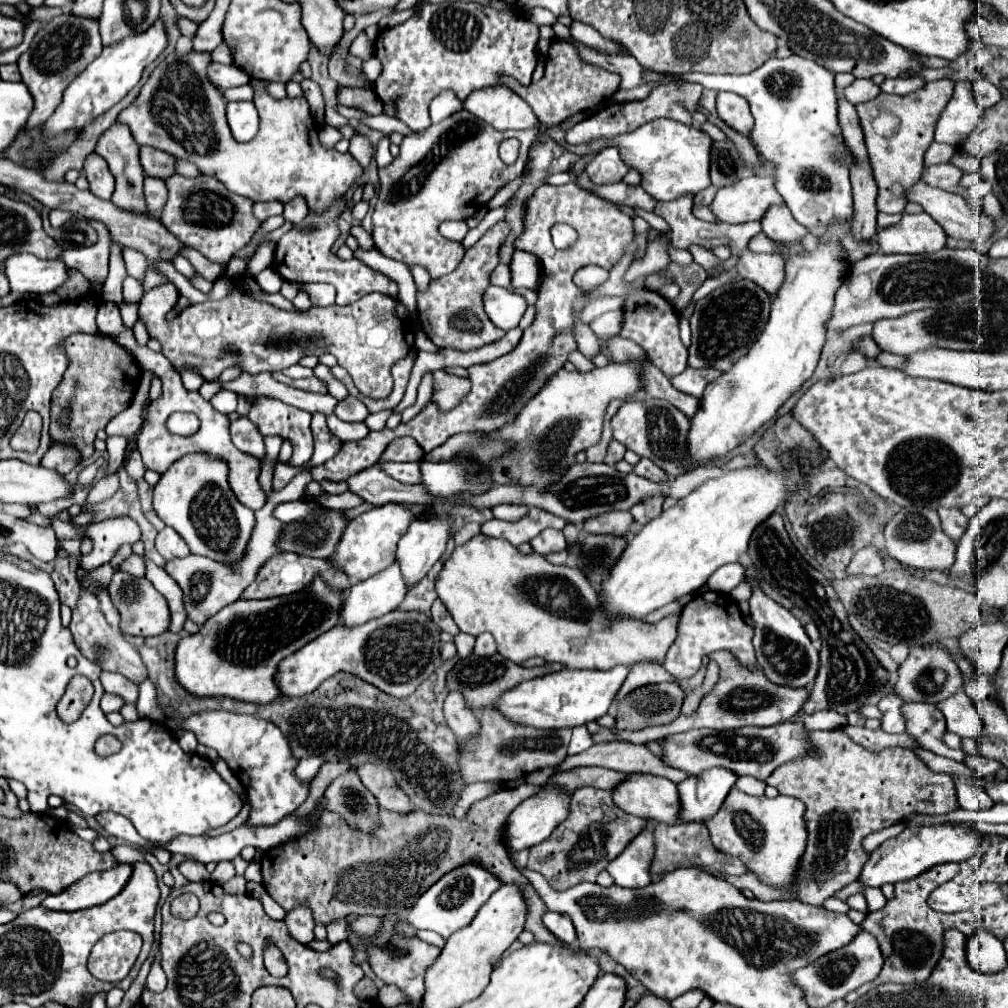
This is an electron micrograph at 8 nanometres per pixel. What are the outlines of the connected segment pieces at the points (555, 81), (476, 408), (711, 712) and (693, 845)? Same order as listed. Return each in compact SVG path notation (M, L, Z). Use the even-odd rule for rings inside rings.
M554 40L552 50L545 58L545 71L542 80L532 82L528 86L522 86L512 76L500 76L498 82L502 82L502 86L506 86L506 88L514 90L518 96L522 96L532 106L536 116L542 122L548 122L548 126L560 124L566 118L574 116L576 112L584 112L584 110L594 108L602 100L616 94L616 90L618 90L618 74L600 70L596 66L588 66L586 62L582 62L576 56L576 50L572 44L560 42L560 40Z
M572 182L562 186L540 186L526 200L524 206L524 232L514 240L514 248L530 252L540 260L542 280L538 288L534 322L524 330L520 344L502 358L496 358L488 364L470 366L468 380L472 388L456 408L442 412L438 404L430 400L418 416L414 416L406 424L400 424L394 430L384 428L380 432L370 432L362 440L344 442L334 458L312 470L316 482L340 482L360 470L366 470L368 466L374 466L386 450L388 442L400 436L416 438L422 450L430 452L436 446L444 444L450 436L460 432L492 432L500 428L504 422L510 422L516 416L516 412L520 412L524 404L544 386L544 382L564 366L568 354L576 350L576 342L572 338L572 304L582 296L582 291L572 282L572 276L576 270L588 264L602 266L610 272L612 266L618 264L618 260L622 258L624 246L632 240L632 218L628 218L616 204L600 200L594 194L580 190ZM556 222L566 222L578 232L578 242L574 244L574 248L556 250L550 234L550 228Z
M720 650L720 652L712 652L708 658L718 664L720 678L718 678L716 686L708 694L702 696L702 702L692 716L680 714L672 724L652 726L652 728L644 728L644 730L639 731L618 730L615 727L606 728L600 726L596 721L592 721L586 724L586 727L593 742L598 744L626 741L644 744L644 742L658 740L666 734L684 732L684 730L692 730L692 728L738 730L744 726L772 726L772 724L778 724L780 720L790 720L802 708L802 704L808 698L808 690L790 690L788 686L776 686L776 684L768 682L768 678L764 678L762 670L750 670L748 666L742 666L732 656L732 652Z
M690 822L690 824L676 824L676 826L668 826L668 824L656 824L654 828L654 858L652 858L652 866L650 866L650 876L652 882L658 882L666 872L672 872L676 868L700 868L704 872L710 872L716 878L726 880L728 884L736 886L738 890L750 888L754 892L756 898L760 900L790 900L792 896L786 890L776 890L770 886L764 886L738 858L728 856L724 852L718 852L712 842L710 842L710 834L708 828L700 822Z

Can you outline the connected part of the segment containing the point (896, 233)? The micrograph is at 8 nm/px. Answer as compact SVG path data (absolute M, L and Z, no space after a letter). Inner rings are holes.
M904 214L896 226L876 234L884 254L932 254L946 246L946 232L926 214Z

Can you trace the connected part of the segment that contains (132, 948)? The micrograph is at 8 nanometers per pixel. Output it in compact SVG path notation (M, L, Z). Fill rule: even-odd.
M112 932L100 938L92 948L87 967L102 981L124 980L134 966L142 948L142 938L136 932Z

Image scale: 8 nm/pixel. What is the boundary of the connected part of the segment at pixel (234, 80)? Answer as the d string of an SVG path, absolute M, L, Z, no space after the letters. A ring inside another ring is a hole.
M210 62L206 72L208 72L208 80L220 92L224 92L226 88L234 88L234 86L242 86L242 84L250 82L248 74L244 74L244 70L240 70L236 66L226 66L226 64L218 64L218 62Z

